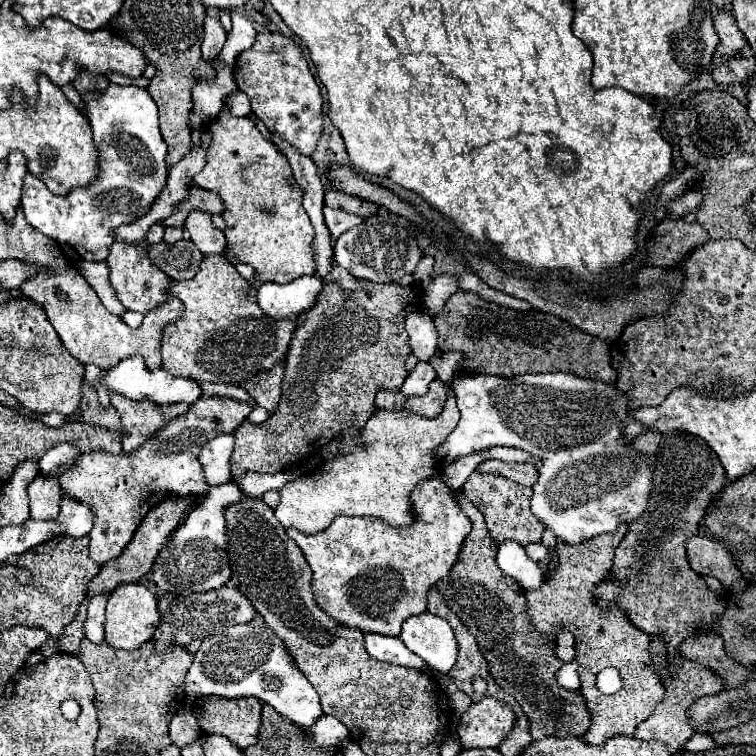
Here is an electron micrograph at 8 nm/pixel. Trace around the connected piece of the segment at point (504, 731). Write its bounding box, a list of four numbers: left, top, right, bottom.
[459,697,515,749]

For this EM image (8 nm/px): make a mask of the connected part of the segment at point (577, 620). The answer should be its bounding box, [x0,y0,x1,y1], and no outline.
[525,527,665,745]

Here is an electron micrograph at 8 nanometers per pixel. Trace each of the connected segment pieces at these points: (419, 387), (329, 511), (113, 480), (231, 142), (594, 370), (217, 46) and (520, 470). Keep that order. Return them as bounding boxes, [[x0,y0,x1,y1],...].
[[401,363,435,397],[273,389,459,535],[58,383,255,567],[193,105,313,283],[433,291,617,383],[201,15,227,61],[477,459,537,485]]

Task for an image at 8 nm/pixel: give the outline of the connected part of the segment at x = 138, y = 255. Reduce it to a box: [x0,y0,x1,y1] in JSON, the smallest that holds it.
[107,243,171,313]

